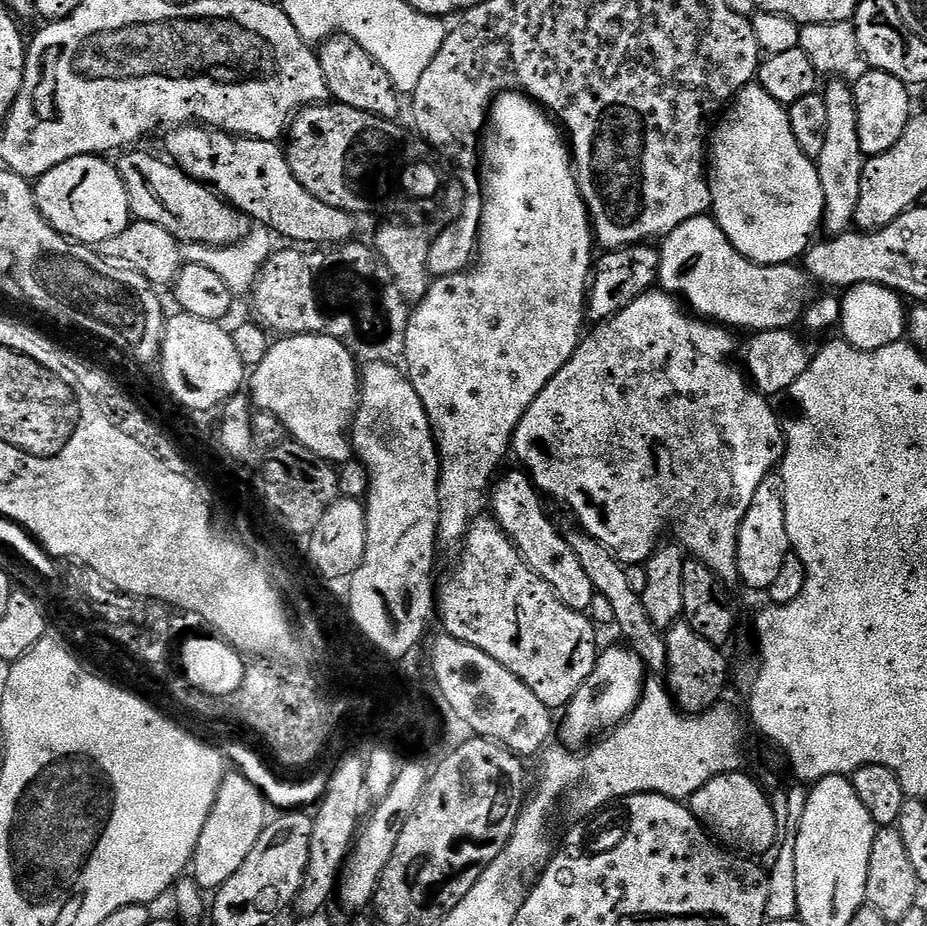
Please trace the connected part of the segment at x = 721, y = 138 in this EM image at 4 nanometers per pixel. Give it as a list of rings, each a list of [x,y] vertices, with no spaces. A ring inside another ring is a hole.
[[[758,82],[746,85],[736,95],[736,99],[727,105],[723,115],[715,121],[710,132],[710,167],[707,169],[707,173],[710,194],[712,195],[711,215],[726,234],[726,238],[730,238],[730,242],[734,246],[734,250],[738,250],[738,254],[742,254],[748,260],[753,260],[755,264],[790,264],[799,261],[799,256],[801,255],[801,259],[809,251],[810,245],[813,243],[812,235],[816,231],[818,233],[821,231],[824,218],[824,195],[822,194],[820,175],[814,161],[804,153],[802,146],[798,146],[798,138],[794,138],[794,130],[790,128],[787,107],[774,98],[770,98],[770,94],[766,94],[766,90]]]

